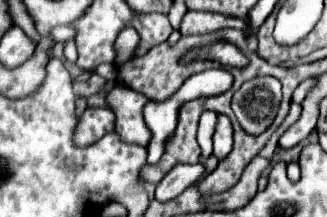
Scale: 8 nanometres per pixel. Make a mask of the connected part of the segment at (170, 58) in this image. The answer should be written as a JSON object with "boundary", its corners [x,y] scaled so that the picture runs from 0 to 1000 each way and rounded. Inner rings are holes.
{"boundary":[[[498,194],[498,203],[468,212],[450,249],[394,276],[394,295],[382,295],[382,313],[364,313],[364,369],[370,369],[382,396],[394,396],[394,406],[407,406],[407,415],[419,415],[419,424],[431,424],[431,433],[443,433],[450,452],[462,452],[462,461],[474,461],[474,470],[505,470],[511,452],[523,452],[523,442],[547,415],[547,396],[554,396],[578,350],[590,350],[590,341],[602,341],[602,332],[621,332],[621,323],[633,323],[633,313],[645,313],[645,286],[547,295],[541,203],[535,203],[535,212],[517,212],[511,194]]]}

